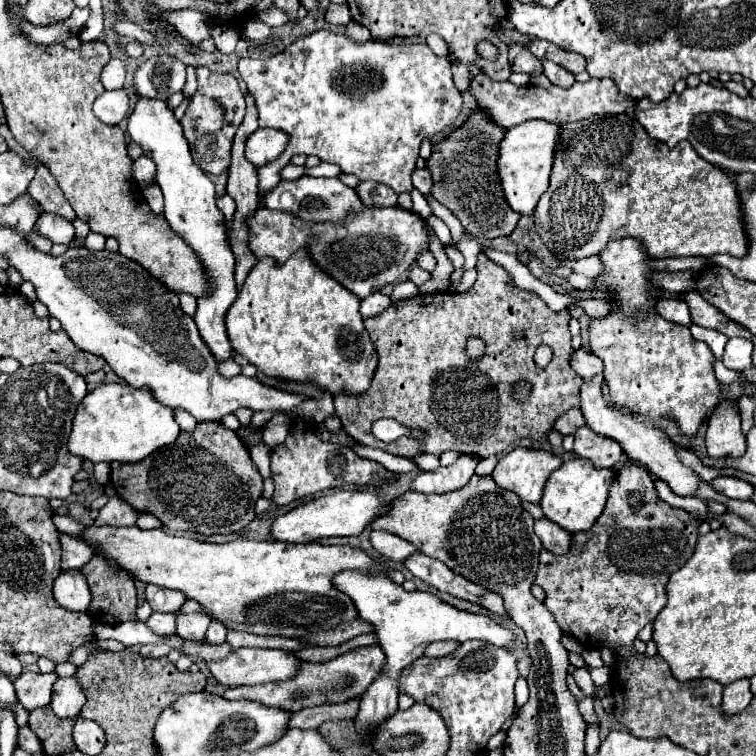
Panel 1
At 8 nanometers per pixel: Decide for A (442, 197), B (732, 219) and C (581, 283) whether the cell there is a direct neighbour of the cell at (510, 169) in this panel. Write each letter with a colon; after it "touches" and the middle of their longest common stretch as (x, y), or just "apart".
A: touches (500, 178)
B: touches (551, 170)
C: apart

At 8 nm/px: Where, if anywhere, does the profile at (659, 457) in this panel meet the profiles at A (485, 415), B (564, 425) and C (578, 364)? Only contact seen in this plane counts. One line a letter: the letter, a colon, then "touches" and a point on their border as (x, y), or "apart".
A: touches (579, 394)
B: touches (583, 416)
C: touches (592, 376)

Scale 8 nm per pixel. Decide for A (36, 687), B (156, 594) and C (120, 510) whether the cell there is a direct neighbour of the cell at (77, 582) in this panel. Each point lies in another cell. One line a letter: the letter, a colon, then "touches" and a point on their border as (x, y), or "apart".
A: apart
B: apart
C: apart

